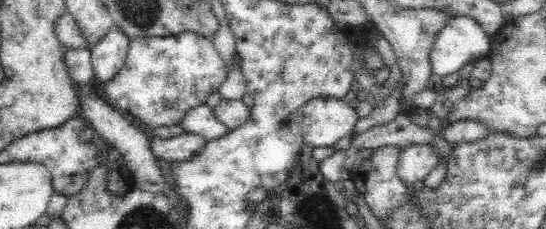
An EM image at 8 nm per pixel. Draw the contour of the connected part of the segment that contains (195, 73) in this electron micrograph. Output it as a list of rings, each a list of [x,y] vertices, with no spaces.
[[[184,31],[175,36],[139,37],[130,39],[124,67],[102,85],[102,91],[113,108],[128,111],[148,127],[170,126],[178,124],[191,107],[205,104],[210,93],[219,91],[227,72],[209,36]]]

